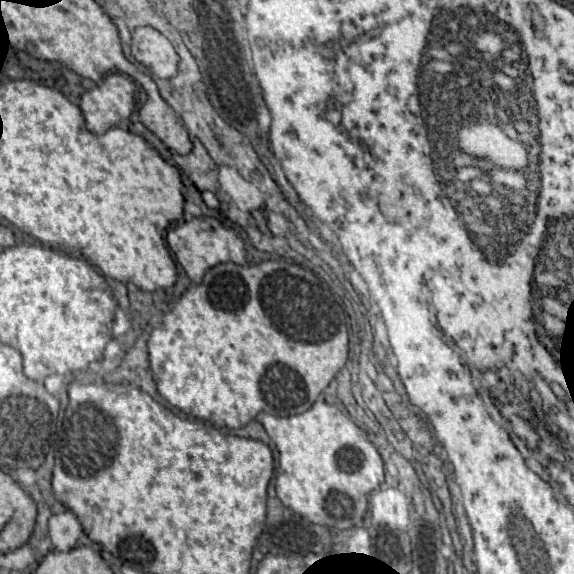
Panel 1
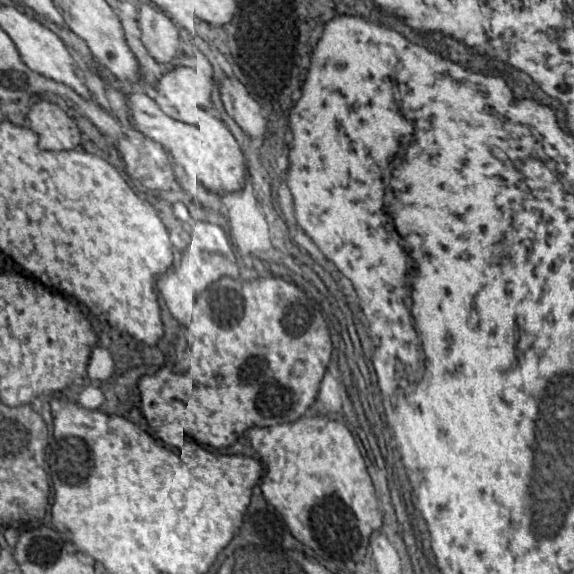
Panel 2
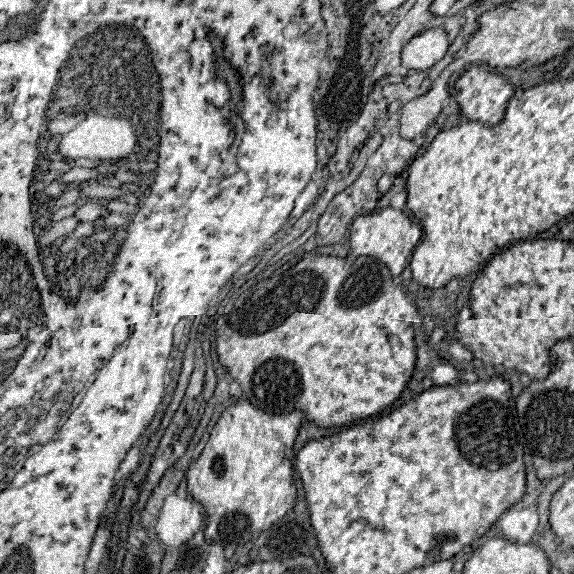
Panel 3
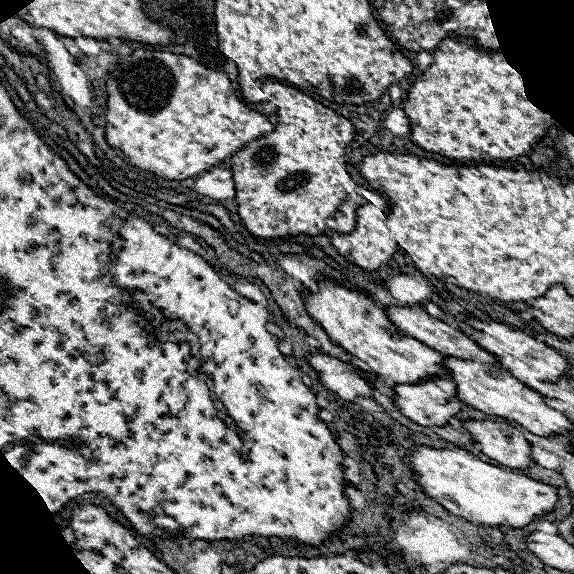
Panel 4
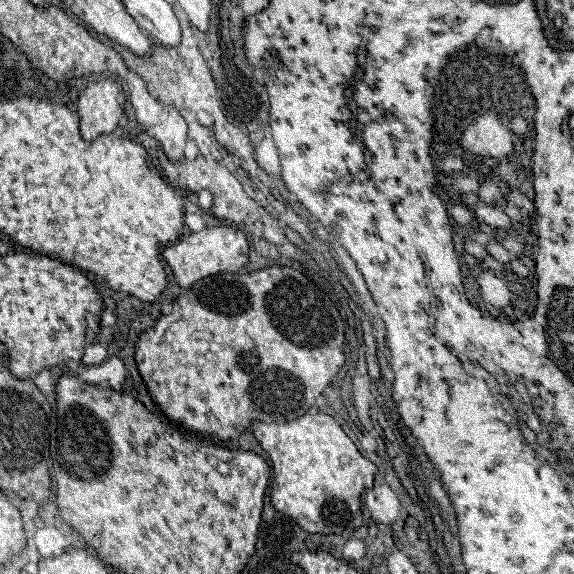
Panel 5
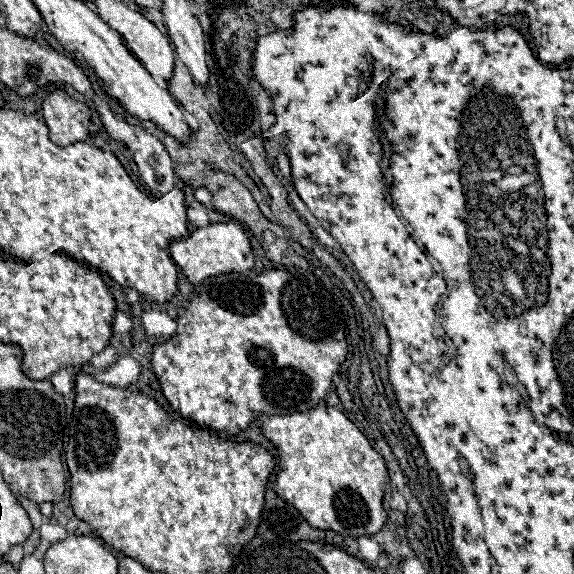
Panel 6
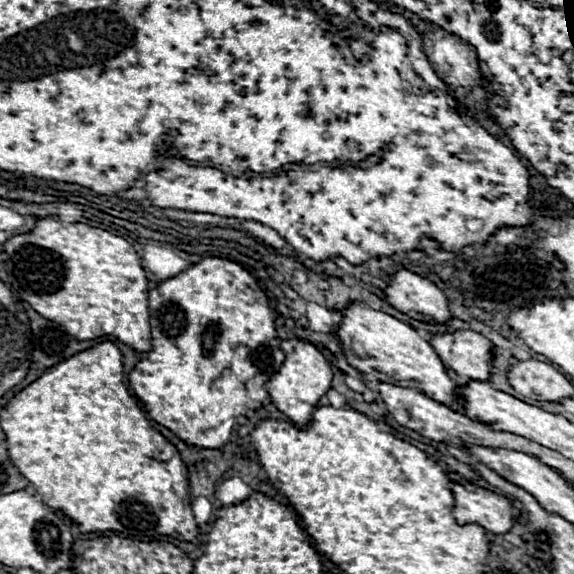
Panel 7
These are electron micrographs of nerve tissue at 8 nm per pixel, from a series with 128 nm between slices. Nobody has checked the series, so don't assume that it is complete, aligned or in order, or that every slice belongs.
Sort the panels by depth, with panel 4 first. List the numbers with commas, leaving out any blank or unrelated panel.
4, 7, 2, 6, 5, 3, 1

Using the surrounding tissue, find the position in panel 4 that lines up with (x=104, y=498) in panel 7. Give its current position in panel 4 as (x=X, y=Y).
(x=342, y=16)

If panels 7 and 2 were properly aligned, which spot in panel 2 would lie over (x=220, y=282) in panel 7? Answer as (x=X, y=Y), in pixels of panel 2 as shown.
(x=301, y=343)

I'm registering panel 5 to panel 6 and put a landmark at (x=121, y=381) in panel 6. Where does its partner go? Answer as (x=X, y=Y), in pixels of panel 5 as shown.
(x=103, y=383)

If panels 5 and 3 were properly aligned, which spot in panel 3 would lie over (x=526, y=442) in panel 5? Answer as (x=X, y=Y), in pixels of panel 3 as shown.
(x=44, y=444)

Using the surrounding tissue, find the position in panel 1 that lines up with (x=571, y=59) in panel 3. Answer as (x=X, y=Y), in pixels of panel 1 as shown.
(x=14, y=69)

